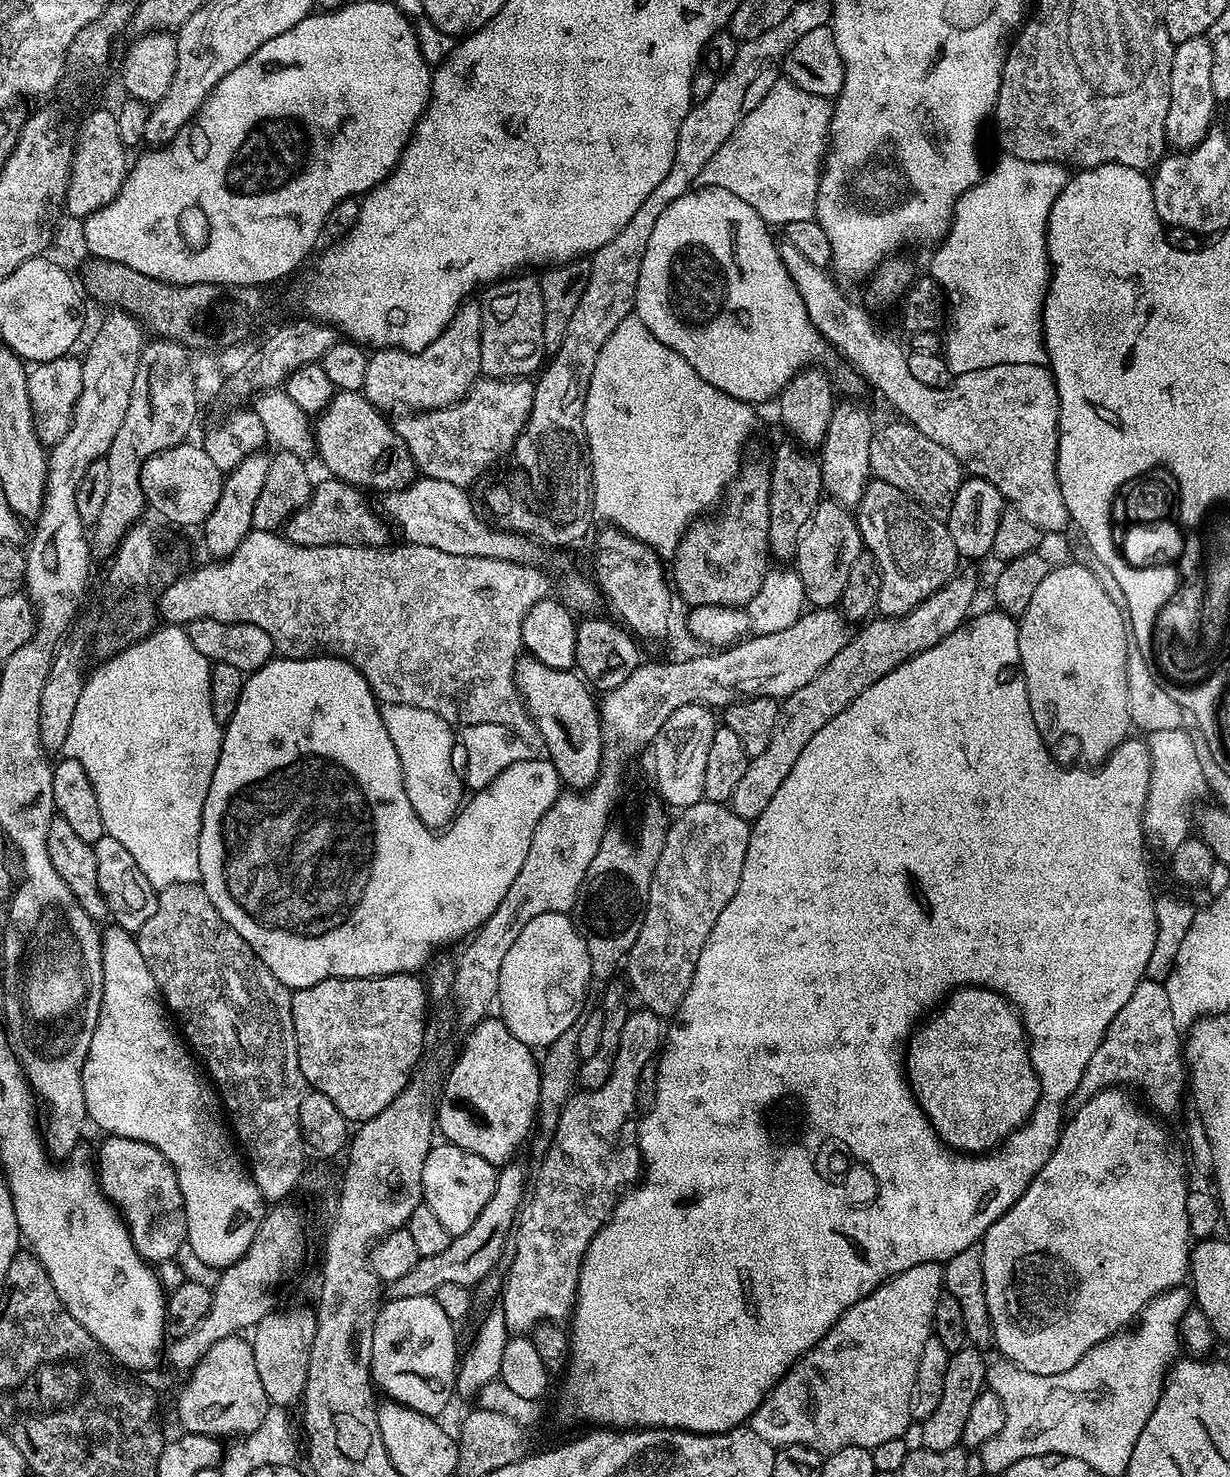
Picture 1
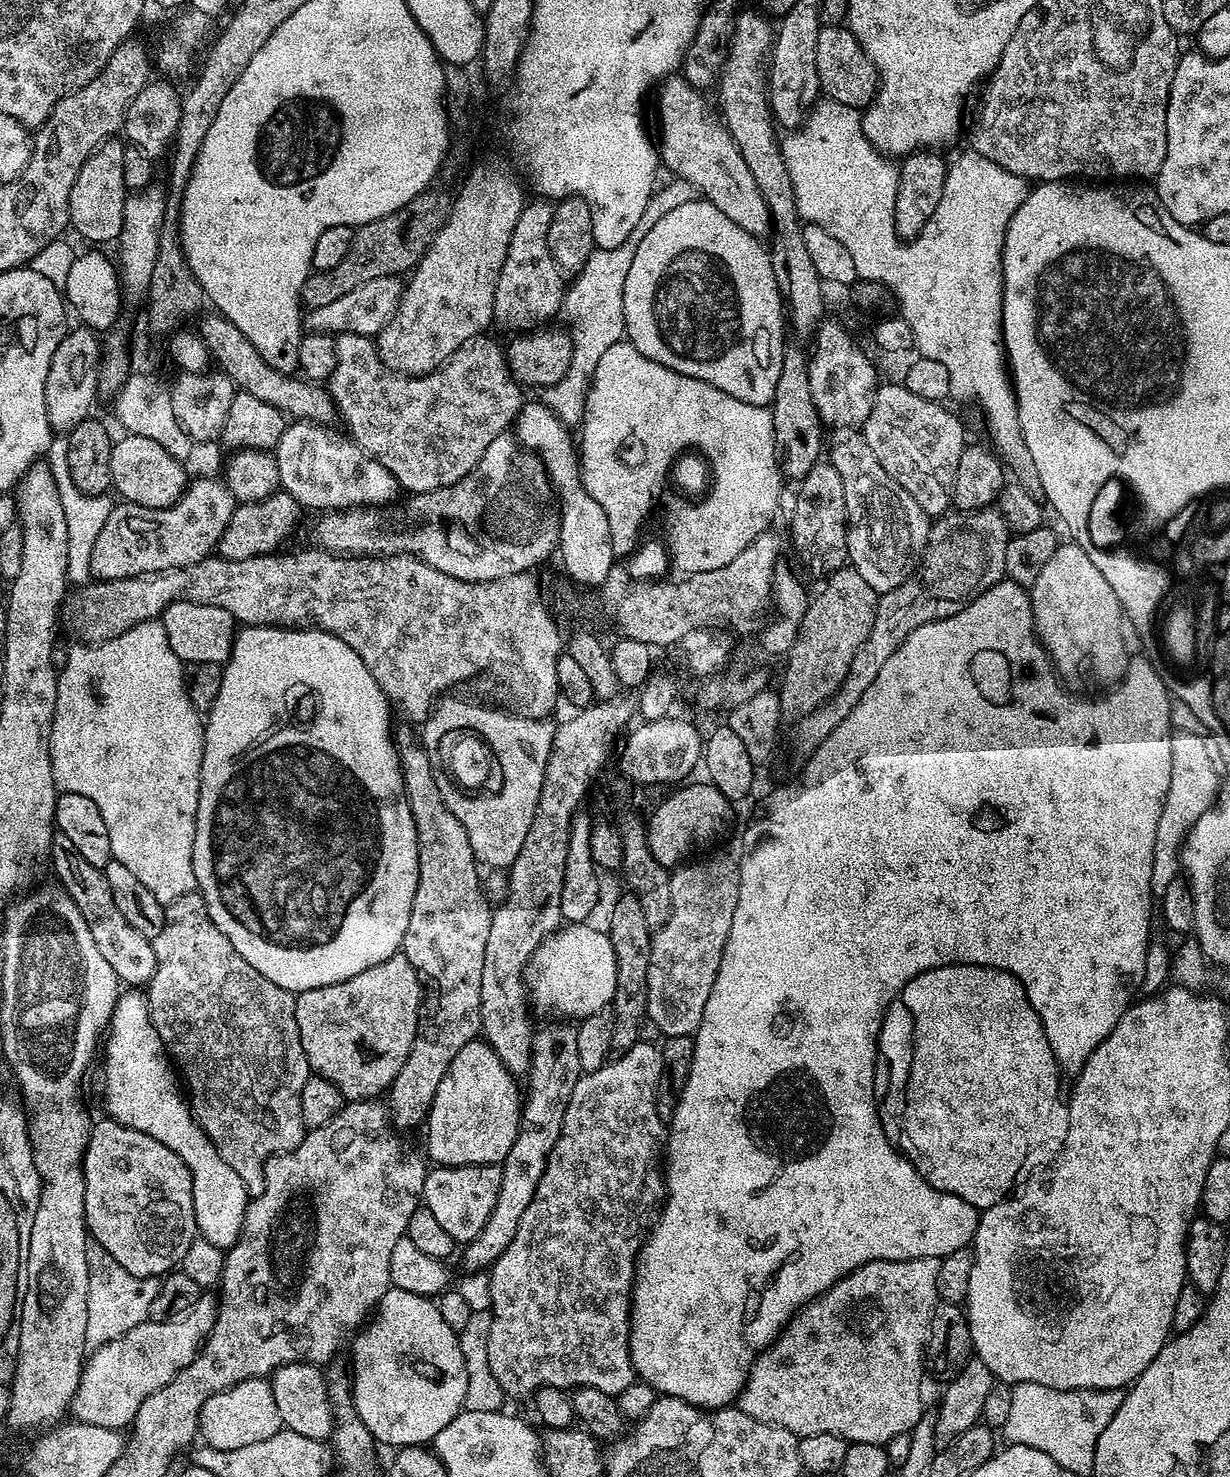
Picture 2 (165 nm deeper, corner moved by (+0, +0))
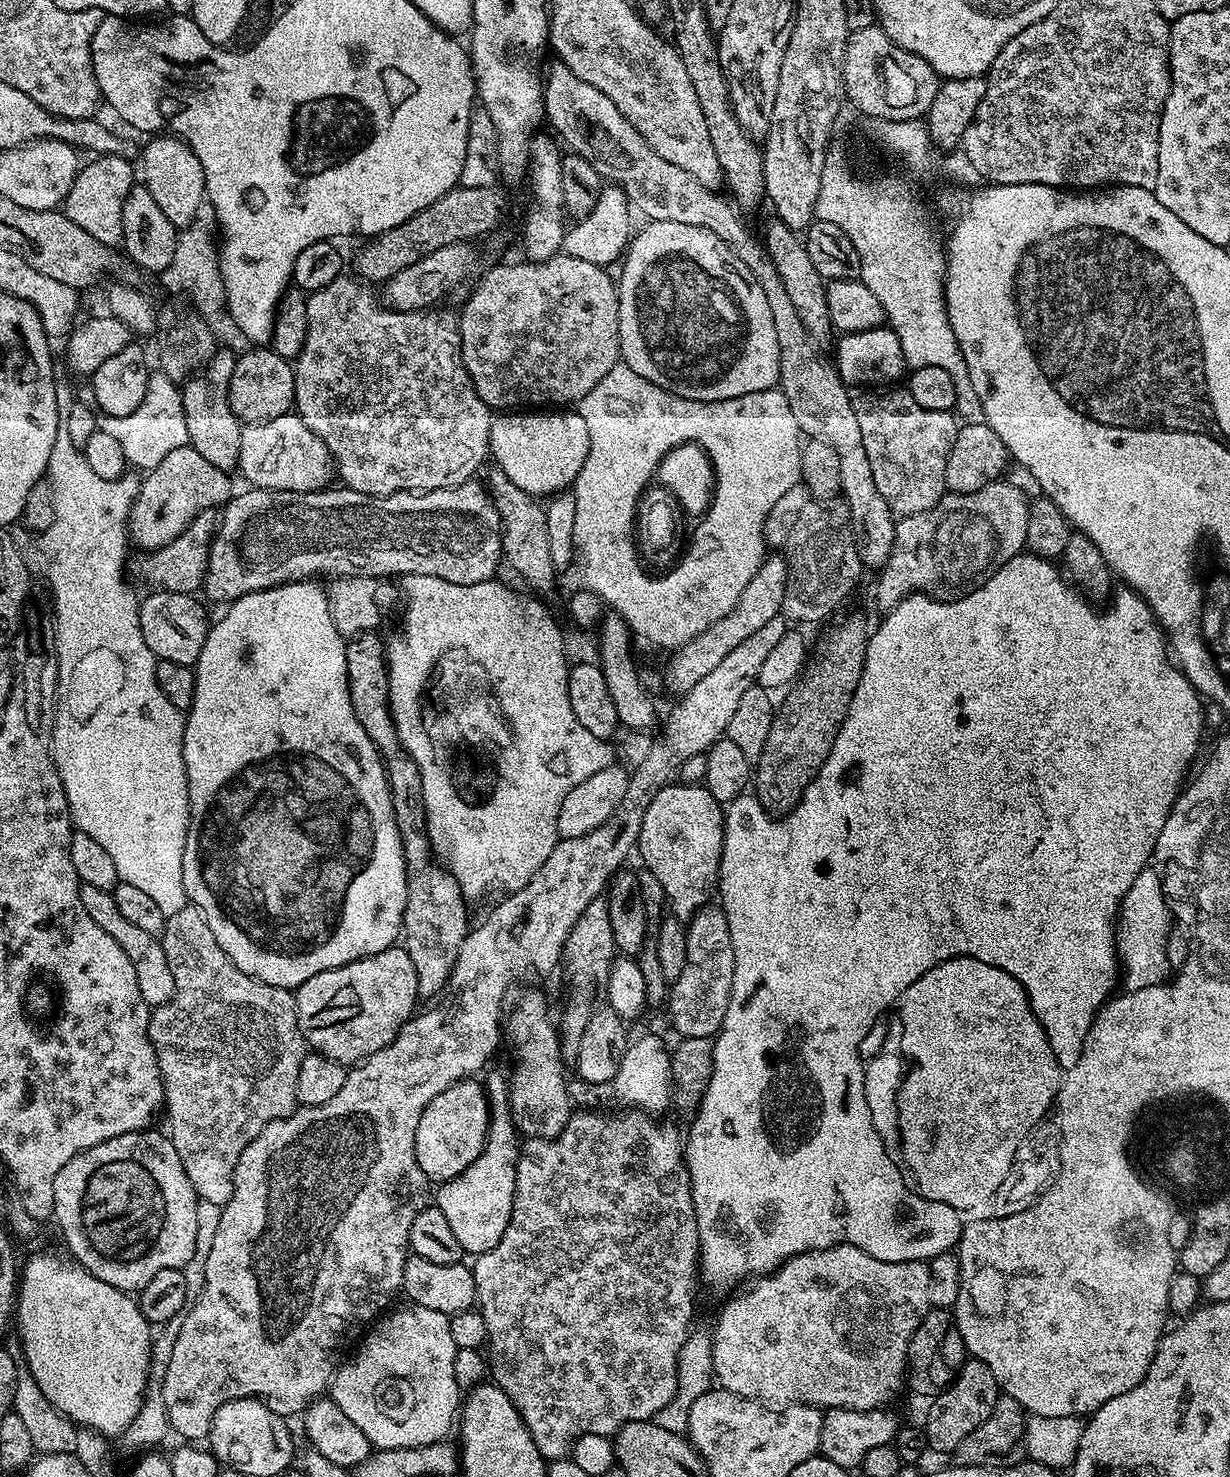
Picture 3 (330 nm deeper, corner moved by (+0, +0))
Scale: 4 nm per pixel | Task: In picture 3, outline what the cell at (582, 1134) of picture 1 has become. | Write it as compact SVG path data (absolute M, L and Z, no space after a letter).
M576 1110L566 1122L566 1126L555 1140L534 1140L525 1139L520 1145L520 1157L516 1167L516 1189L514 1190L514 1206L510 1214L510 1222L506 1226L506 1234L494 1246L494 1250L486 1250L481 1256L475 1257L471 1265L476 1283L476 1298L478 1301L478 1310L486 1318L486 1330L488 1331L488 1342L486 1345L486 1364L490 1369L491 1379L507 1394L510 1402L518 1410L522 1422L530 1430L532 1441L538 1446L540 1453L549 1461L558 1460L567 1457L572 1451L573 1444L582 1435L594 1434L615 1437L620 1427L629 1424L635 1420L652 1420L674 1398L676 1387L678 1386L678 1354L686 1342L689 1332L693 1331L692 1311L696 1308L696 1280L698 1284L698 1269L700 1267L700 1239L698 1238L698 1218L694 1214L694 1198L692 1197L692 1183L688 1166L684 1162L684 1144L682 1143L682 1132L672 1124L659 1124L659 1119L653 1118L649 1113L643 1110L624 1110L621 1116L603 1116L600 1110Z

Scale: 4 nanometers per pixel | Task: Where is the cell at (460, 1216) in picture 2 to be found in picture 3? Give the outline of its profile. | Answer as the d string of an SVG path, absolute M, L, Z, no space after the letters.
M492 1076L486 1080L490 1119L488 1121L488 1137L484 1143L482 1154L478 1154L478 1158L474 1158L474 1162L470 1166L466 1166L466 1170L462 1170L462 1174L443 1181L437 1187L440 1189L437 1192L435 1189L434 1192L435 1207L442 1210L453 1233L458 1237L458 1242L462 1242L465 1253L471 1254L473 1257L481 1256L486 1250L494 1250L494 1246L498 1246L502 1234L506 1234L506 1226L510 1222L510 1214L514 1206L516 1167L520 1157L522 1136L516 1131L516 1124L512 1120L511 1112L508 1111L508 1085L509 1081L505 1077L503 1080L500 1076Z

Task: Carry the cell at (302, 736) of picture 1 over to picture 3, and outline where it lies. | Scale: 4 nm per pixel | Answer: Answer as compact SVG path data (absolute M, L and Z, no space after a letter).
M296 580L292 584L280 584L277 588L267 588L261 592L251 592L242 598L231 601L227 605L228 613L220 621L213 623L208 629L206 646L202 646L202 654L196 659L194 671L196 673L196 689L194 702L187 709L184 721L184 741L182 742L182 758L188 775L188 805L190 806L190 822L188 823L188 837L186 850L182 854L182 882L189 901L202 910L206 922L210 922L210 931L214 938L218 938L218 946L226 950L226 954L246 974L270 986L278 986L295 990L302 982L314 978L314 974L322 974L331 968L349 964L360 960L364 956L373 956L382 950L393 947L401 939L404 927L404 907L408 897L408 866L404 863L404 844L400 840L400 831L396 825L396 815L392 805L392 791L388 785L388 774L384 770L384 761L380 758L379 750L370 742L370 734L362 730L362 722L354 714L354 706L350 704L350 690L348 689L348 675L346 674L346 640L334 626L334 618L328 605L328 594L323 587L319 588L312 580Z

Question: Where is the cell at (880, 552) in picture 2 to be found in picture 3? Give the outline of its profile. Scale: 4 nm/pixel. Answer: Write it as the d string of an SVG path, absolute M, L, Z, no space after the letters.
M553 62L548 68L548 77L545 75L542 83L544 115L547 123L552 123L551 131L565 145L568 143L575 155L586 158L586 162L598 170L601 178L622 189L628 196L629 205L639 215L641 212L648 216L644 218L649 221L682 222L682 226L708 228L718 234L718 238L722 238L730 250L734 250L739 260L746 262L750 274L754 274L758 286L762 286L766 302L770 302L774 334L778 334L780 347L778 387L786 394L786 402L790 402L790 410L801 433L813 440L825 440L834 446L838 464L842 466L842 500L845 500L843 503L847 511L854 517L854 535L858 541L861 565L865 569L883 568L894 546L897 517L874 484L870 462L867 461L866 449L862 444L853 397L848 396L849 385L841 380L835 363L820 353L821 345L812 337L810 330L802 326L802 318L798 318L790 302L790 294L786 294L786 286L782 286L782 278L778 278L774 262L768 257L763 243L757 237L755 240L751 230L744 225L745 217L737 211L731 199L723 200L719 191L702 186L698 178L686 174L686 170L674 166L674 162L666 162L666 158L654 151L646 138L642 138L642 134L638 134L638 130L626 122L614 102L610 102L602 90L594 90L590 82L582 82L574 70Z

